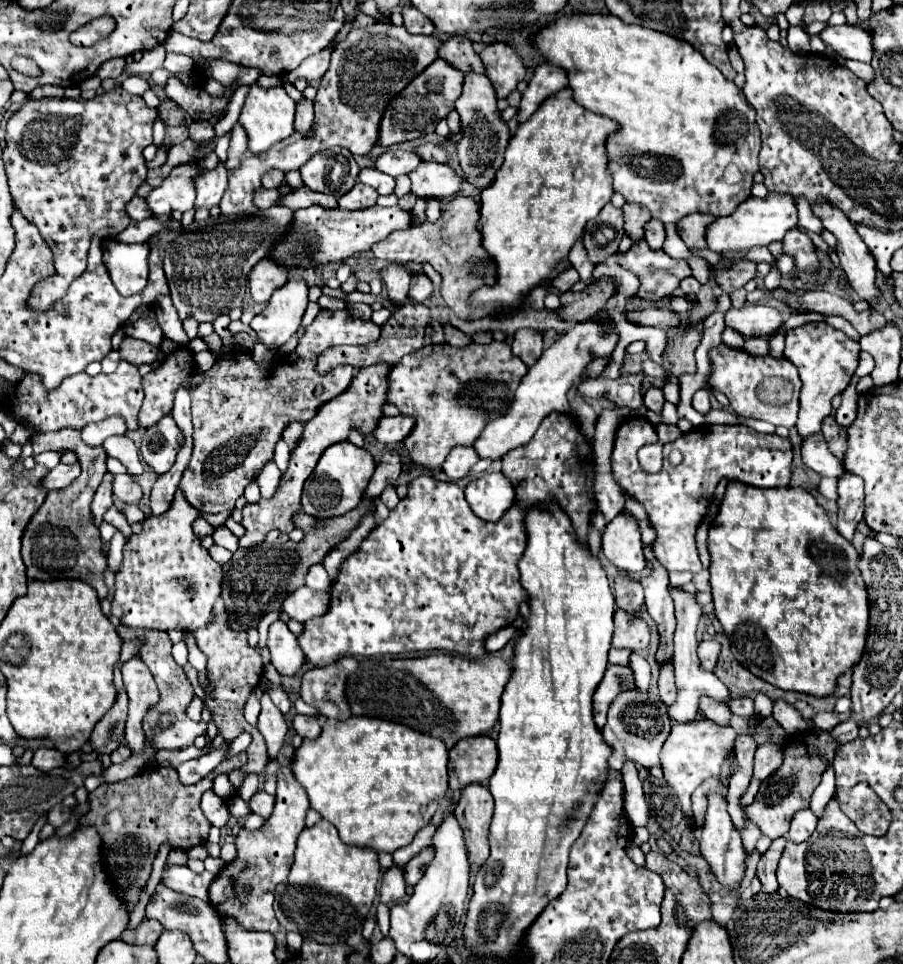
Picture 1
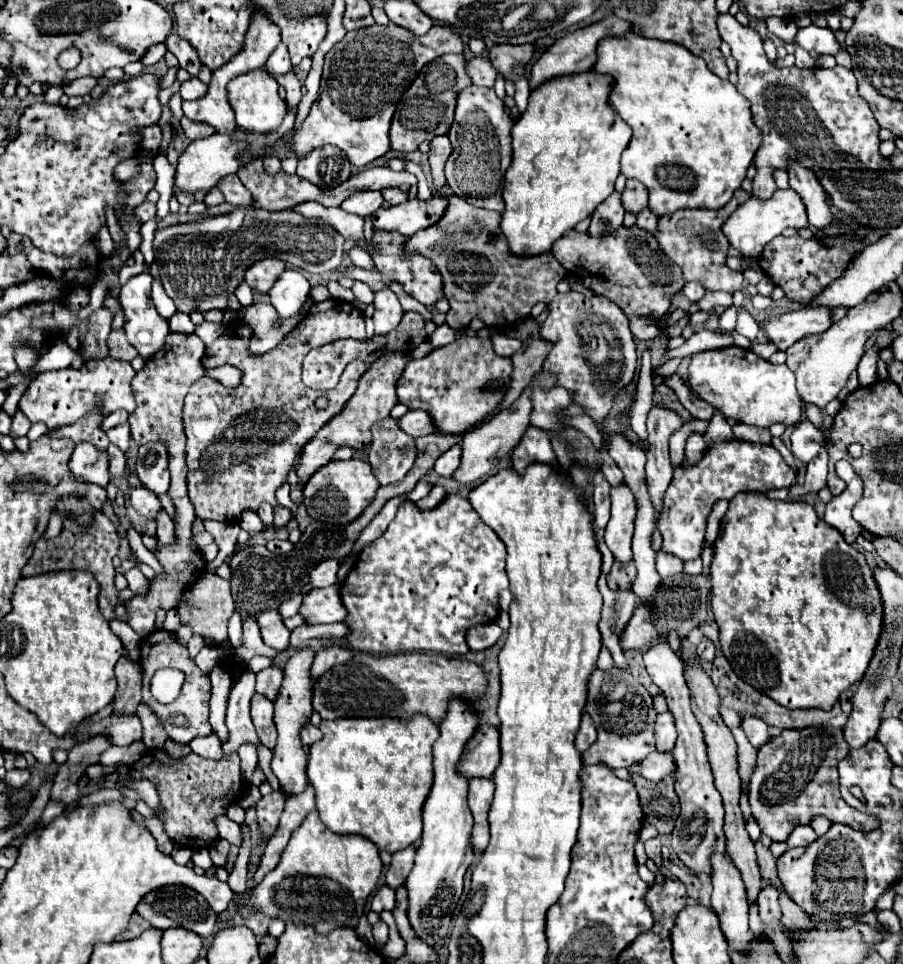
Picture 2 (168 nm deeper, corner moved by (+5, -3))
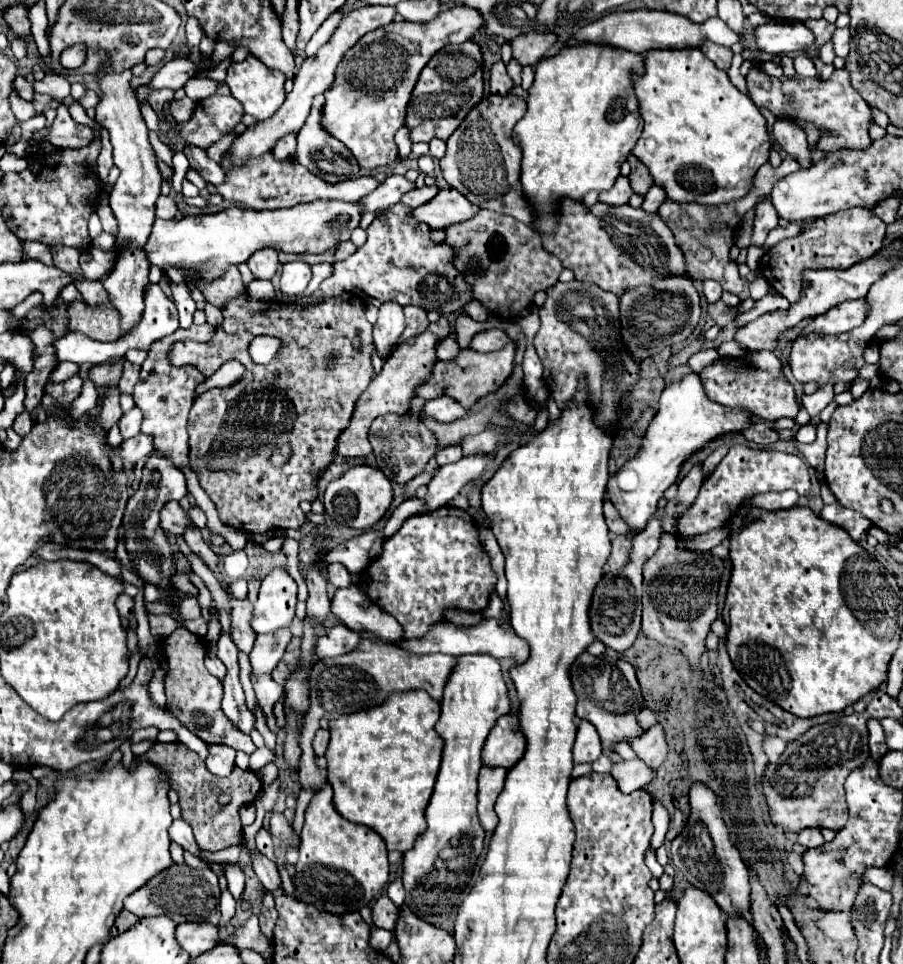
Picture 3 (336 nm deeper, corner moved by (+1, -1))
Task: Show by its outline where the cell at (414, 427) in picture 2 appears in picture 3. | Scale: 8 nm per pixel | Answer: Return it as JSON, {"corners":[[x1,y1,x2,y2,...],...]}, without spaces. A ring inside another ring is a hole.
{"corners":[[438,398,438,400,428,400,422,408,422,414,432,416,438,422,454,422,454,420,460,420,466,414,466,410,458,408,458,404,454,404,454,400]]}

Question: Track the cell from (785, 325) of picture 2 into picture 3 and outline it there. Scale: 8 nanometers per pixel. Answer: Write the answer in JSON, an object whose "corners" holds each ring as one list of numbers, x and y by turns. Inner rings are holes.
{"corners":[[850,300,846,304,838,304,838,308,830,308,830,312,812,318,812,324,806,326,800,336,810,332,814,334,838,334,848,332,862,324,862,316,866,316,866,302,864,300]]}

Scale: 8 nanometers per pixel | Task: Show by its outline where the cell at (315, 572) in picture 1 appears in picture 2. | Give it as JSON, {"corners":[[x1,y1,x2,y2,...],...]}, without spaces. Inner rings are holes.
{"corners":[[326,560,326,562,320,562,312,574,310,574,310,580,316,588,324,588,324,586,332,586,338,582,338,568,340,568,340,562,338,560]]}

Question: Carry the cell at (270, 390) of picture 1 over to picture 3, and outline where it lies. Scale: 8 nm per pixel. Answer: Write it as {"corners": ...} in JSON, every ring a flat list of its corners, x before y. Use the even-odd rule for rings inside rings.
{"corners":[[352,292,330,298,314,308,294,308,282,302,258,302,250,300,246,294,238,300,230,300,222,308,224,322,216,328,214,338,206,344,200,342,178,342,172,348,172,362,176,367,192,364,206,376,212,376,226,360,248,362,248,376,230,388,212,388,194,398,188,434,190,434,190,464,196,472,200,486,216,504,222,524,232,526,242,532,272,532,280,528,300,528,306,522,306,514,300,510,300,502,312,502,318,494,314,484,316,474,334,460,334,446,338,430,346,428,354,410,358,396,368,388,374,366,370,360,372,350,372,324,364,316,364,300],[258,334,270,334,282,338,282,348,274,360,266,366,254,364,248,356,248,344],[360,338,360,350,352,348,352,340],[340,352,340,374,338,370,326,372,326,354],[290,444,292,456,284,466,274,466,270,462,270,452,278,446]]}

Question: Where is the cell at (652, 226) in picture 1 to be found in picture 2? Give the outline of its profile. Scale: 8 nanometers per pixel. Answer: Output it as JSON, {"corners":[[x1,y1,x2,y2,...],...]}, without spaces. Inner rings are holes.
{"corners":[[648,208,648,210,642,210,640,214,638,214,638,228,642,228,642,230,648,230,648,232,656,232,656,222,658,222,658,216]]}

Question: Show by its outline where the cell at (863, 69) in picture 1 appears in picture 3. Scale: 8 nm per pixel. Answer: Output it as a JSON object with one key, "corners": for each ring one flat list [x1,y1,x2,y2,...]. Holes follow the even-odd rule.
{"corners":[[838,28,832,36,832,42,834,42,834,50,836,50,836,56,842,56,846,58,848,56,848,42,850,42,850,32,848,28]]}

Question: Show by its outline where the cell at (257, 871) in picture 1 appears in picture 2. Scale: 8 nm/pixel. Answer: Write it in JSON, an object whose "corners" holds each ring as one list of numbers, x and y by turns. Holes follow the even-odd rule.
{"corners":[[302,648,294,652,284,666,284,682,278,690,278,698,274,700,274,724,278,730,278,744,274,748,274,758,272,758,272,772,280,780,282,790,292,796,300,794,306,788,306,762,308,756,302,748,300,740,300,730,310,724,312,716,312,682,310,682,310,666,314,660,314,650,312,648]]}

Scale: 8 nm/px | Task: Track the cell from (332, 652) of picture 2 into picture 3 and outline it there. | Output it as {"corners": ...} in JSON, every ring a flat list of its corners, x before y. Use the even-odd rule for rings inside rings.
{"corners":[[338,624,318,640,316,654,318,654,320,660,332,658,332,656,338,656,338,654,348,654,358,646,358,642,360,642,360,636,356,632]]}

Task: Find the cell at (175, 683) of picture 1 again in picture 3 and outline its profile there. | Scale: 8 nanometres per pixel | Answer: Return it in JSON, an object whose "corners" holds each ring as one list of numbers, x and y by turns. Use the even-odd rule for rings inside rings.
{"corners":[[176,628,170,636,160,640,160,648,168,662,168,672,164,676,168,710,182,722,182,726,186,726,200,740,204,740,208,744,226,744,226,746,232,746,234,750,252,754,256,750,256,746,250,740,250,736,238,732,238,728,234,728,234,724,230,724,230,720,226,720,226,716,220,708,222,682,218,678,214,678,204,666,206,644,198,636,188,632,186,628]]}

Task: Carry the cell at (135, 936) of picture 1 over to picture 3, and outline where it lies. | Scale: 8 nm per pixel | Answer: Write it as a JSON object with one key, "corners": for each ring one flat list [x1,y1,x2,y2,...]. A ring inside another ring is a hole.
{"corners":[[124,910,124,912,118,916,118,920,114,922,114,928,112,928,112,936,118,936,118,934,122,934,122,932,130,930,130,928,132,928,136,922,140,922,140,918,138,918,136,914,132,914,132,912]]}

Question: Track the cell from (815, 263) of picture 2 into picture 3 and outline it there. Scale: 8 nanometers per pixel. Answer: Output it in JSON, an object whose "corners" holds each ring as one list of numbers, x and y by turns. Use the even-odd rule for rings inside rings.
{"corners":[[848,208,802,226,802,234,796,238,780,240,760,258,760,272,772,284,772,288,786,296,792,304,802,292,802,272,804,270,824,270,824,268,850,268,858,260,872,256,882,248,886,236,886,224,868,212,866,208]]}

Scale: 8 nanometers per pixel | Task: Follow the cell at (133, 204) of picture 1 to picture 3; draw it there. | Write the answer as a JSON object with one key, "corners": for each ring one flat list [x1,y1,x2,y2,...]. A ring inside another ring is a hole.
{"corners":[[160,196,156,202,156,218,174,218,176,202,170,196]]}

